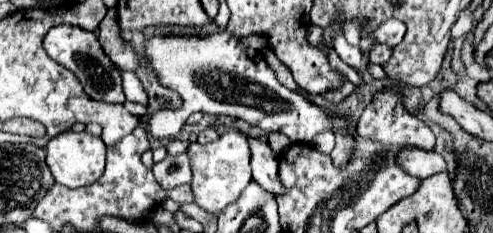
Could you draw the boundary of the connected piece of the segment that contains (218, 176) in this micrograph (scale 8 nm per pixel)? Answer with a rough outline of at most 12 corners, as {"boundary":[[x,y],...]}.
{"boundary":[[247,134],[187,154],[195,202],[215,216],[251,180]]}

